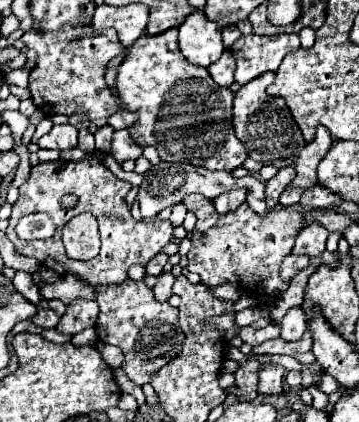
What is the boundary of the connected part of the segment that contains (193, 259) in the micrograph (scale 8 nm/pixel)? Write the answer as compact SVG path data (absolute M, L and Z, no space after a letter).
M188 195L184 201L188 211L196 215L196 225L192 231L192 249L186 255L188 271L198 273L204 285L220 285L226 281L236 281L244 293L254 297L276 299L290 285L280 277L280 261L292 251L294 237L298 235L304 215L292 209L282 209L270 215L256 215L246 203L236 211L220 215L212 201L202 195Z

